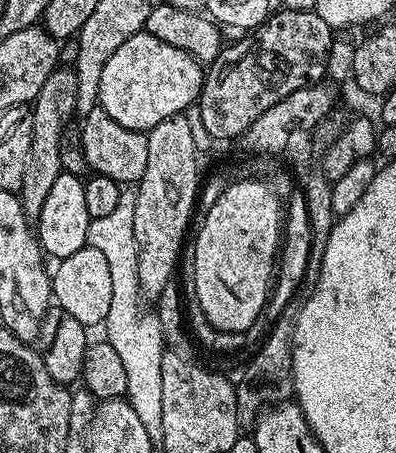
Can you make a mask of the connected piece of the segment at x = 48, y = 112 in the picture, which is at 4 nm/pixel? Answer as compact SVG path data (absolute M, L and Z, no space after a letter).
M55 68L48 80L44 80L44 88L40 88L32 109L32 148L24 164L24 184L20 197L26 217L34 220L37 219L40 208L44 208L44 200L48 197L56 176L63 173L60 164L60 138L70 120L66 118L75 117L76 114L76 72L73 68Z

